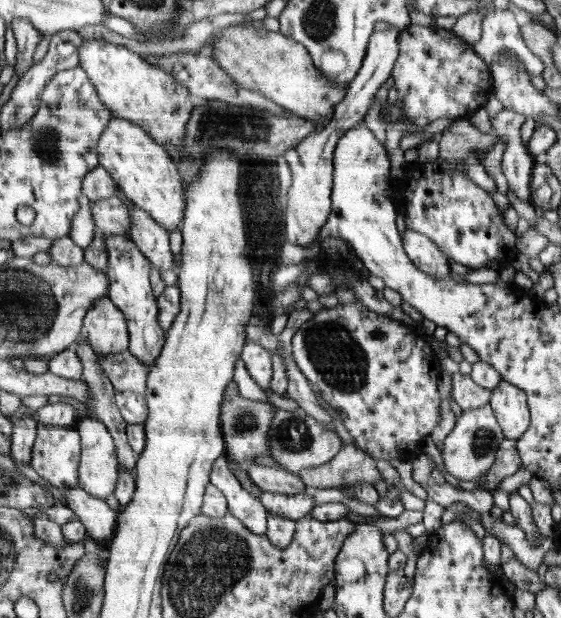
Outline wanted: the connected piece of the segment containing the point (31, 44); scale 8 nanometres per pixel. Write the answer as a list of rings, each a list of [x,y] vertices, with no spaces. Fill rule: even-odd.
[[[26,18],[14,19],[11,22],[14,31],[14,37],[18,43],[18,52],[16,53],[16,76],[22,78],[32,64],[34,52],[40,43],[42,34],[38,33],[30,20]]]

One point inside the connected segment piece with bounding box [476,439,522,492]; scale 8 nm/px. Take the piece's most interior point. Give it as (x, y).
(507, 462)

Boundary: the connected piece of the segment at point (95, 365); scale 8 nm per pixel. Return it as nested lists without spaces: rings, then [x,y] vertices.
[[[81,336],[76,339],[76,342],[74,342],[71,348],[80,357],[83,366],[83,376],[81,379],[84,380],[91,389],[93,402],[90,403],[89,406],[92,410],[92,415],[98,421],[102,421],[103,424],[107,426],[107,429],[110,431],[110,435],[114,438],[115,445],[118,449],[118,465],[124,465],[126,469],[134,470],[134,468],[136,468],[138,458],[131,450],[127,440],[126,428],[128,425],[121,416],[119,407],[115,404],[117,391],[113,388],[107,374],[104,373],[102,365],[98,363],[97,352],[94,352],[94,349],[90,346],[90,343],[82,339]]]

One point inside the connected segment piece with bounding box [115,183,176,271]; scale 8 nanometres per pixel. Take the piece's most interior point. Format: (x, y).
(152, 239)

